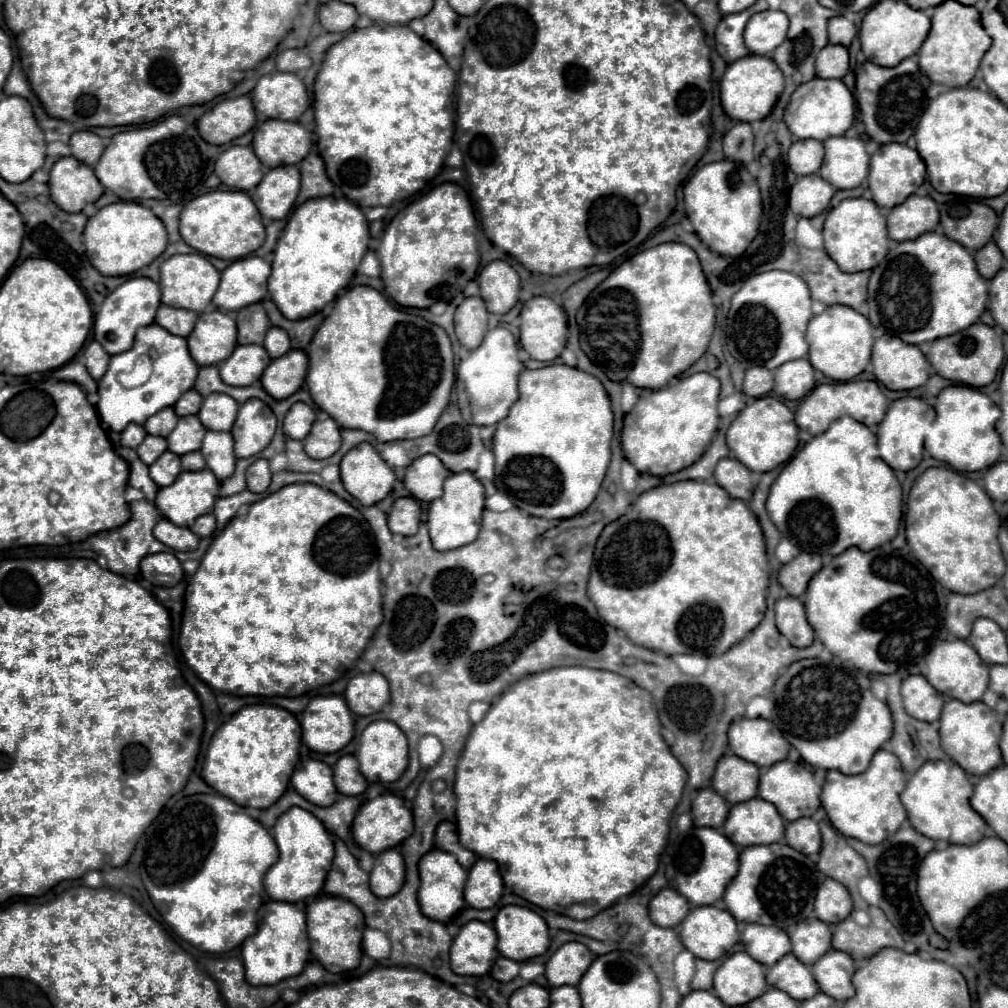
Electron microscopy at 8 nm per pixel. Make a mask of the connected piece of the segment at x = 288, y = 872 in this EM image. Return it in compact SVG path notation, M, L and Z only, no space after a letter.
M291 807L277 819L273 827L273 837L279 847L279 861L265 873L263 879L265 891L271 895L271 899L297 903L301 899L319 895L335 853L331 833L313 813L301 807Z

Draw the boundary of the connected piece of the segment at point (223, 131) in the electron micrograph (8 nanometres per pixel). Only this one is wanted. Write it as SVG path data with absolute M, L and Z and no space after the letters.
M241 95L235 99L223 99L215 107L211 107L197 121L197 129L207 143L225 145L255 125L255 107L249 95Z

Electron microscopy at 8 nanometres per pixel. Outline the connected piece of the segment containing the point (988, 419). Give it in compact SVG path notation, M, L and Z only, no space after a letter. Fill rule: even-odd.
M949 385L939 393L935 411L935 421L925 437L925 449L931 453L931 457L947 463L959 473L991 467L999 459L1001 437L995 429L995 423L1001 417L1001 409L989 399L989 395L973 387Z

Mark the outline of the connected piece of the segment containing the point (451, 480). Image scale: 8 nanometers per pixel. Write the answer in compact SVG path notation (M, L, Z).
M471 471L449 475L443 485L443 495L429 503L427 527L429 527L431 545L437 551L451 551L475 541L481 529L481 515L485 509L483 503L485 503L485 489Z

